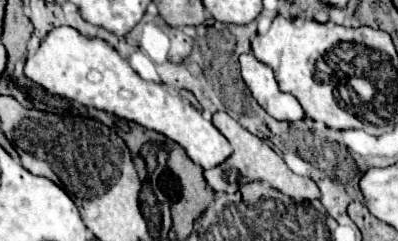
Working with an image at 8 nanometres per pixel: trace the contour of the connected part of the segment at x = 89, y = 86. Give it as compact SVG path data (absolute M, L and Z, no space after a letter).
M71 26L53 28L45 40L41 40L35 54L25 60L23 72L29 80L49 90L49 94L111 112L167 136L201 168L213 168L233 152L227 138L209 120L205 120L197 108L187 104L181 96L171 94L161 84L143 80L105 40L89 38Z

